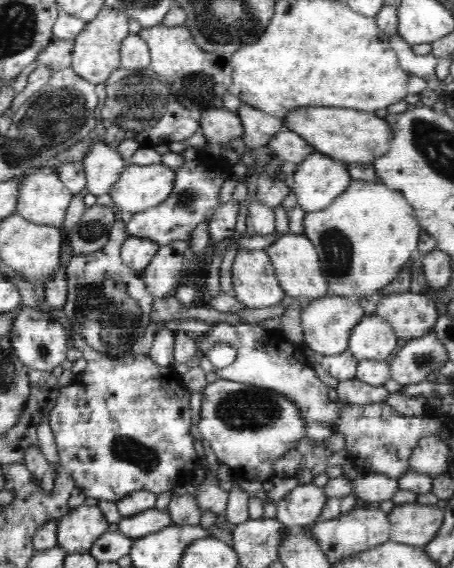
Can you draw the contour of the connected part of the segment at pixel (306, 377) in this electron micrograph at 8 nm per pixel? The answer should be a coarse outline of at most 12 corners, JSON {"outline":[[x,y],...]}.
{"outline":[[217,321],[198,339],[237,350],[219,379],[283,393],[306,423],[335,430],[329,400],[305,355],[277,330]]}

